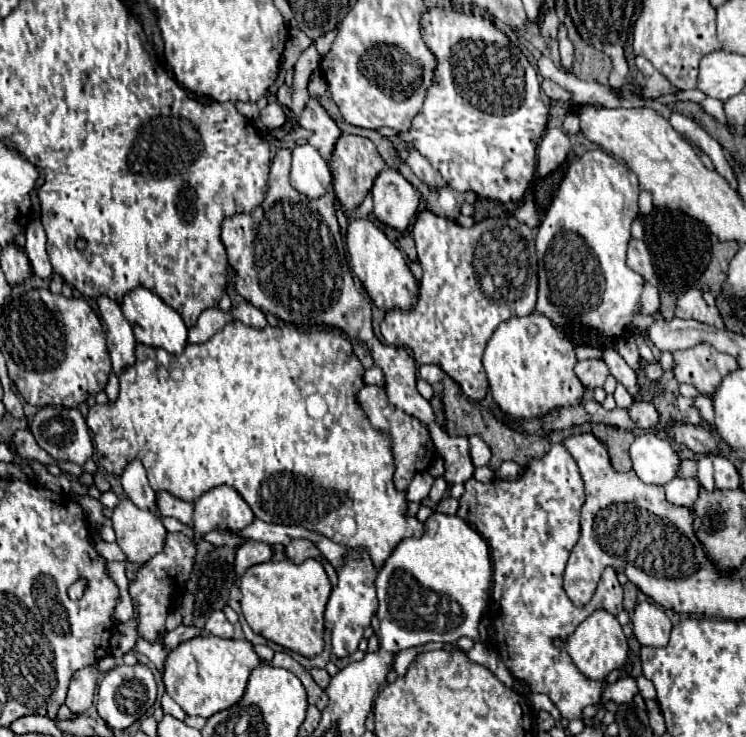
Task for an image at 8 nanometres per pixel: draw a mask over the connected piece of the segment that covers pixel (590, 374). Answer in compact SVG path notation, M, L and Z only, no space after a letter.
M583 360L583 362L575 364L575 374L583 382L585 388L593 390L597 386L603 386L603 382L609 374L609 368L603 360Z

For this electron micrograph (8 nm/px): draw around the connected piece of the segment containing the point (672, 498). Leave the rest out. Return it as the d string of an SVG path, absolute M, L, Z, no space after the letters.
M673 478L667 486L665 486L665 494L667 500L679 506L691 506L695 504L695 500L699 498L699 480L697 478Z

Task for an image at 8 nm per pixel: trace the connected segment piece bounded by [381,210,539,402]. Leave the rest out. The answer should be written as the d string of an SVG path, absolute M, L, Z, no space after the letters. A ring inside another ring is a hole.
M423 210L423 212L419 212L417 222L415 222L413 228L411 228L411 236L413 236L413 240L415 240L415 244L417 244L419 264L421 264L421 268L423 268L423 278L421 278L421 282L419 282L419 298L417 298L415 306L413 306L411 310L407 310L407 312L405 312L405 310L391 310L391 312L387 312L385 320L381 322L381 334L383 334L383 338L385 338L387 344L405 344L405 348L411 348L411 352L417 356L417 364L437 364L437 366L441 366L441 368L445 370L445 374L449 374L449 376L461 386L461 390L465 392L467 398L481 402L481 400L485 398L487 390L489 390L489 382L487 382L487 376L485 376L485 370L483 370L483 364L481 364L481 356L483 356L483 350L485 350L487 340L491 338L491 334L495 332L495 328L497 328L501 322L509 320L511 316L527 316L527 314L535 312L535 300L537 300L537 288L539 288L539 286L537 286L537 252L535 252L533 230L531 230L527 224L517 222L513 216L487 218L487 220L475 222L471 228L463 228L463 226L459 226L457 222L449 220L449 218L437 216L437 214L429 212L429 210ZM483 244L487 244L485 254L489 254L489 276L485 274L483 290L481 290L479 276L477 276L479 272L475 270L475 252L477 252L477 246L483 246Z

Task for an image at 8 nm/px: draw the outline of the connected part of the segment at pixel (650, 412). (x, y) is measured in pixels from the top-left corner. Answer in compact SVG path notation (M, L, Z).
M635 400L631 410L631 420L645 430L661 430L661 418L659 418L659 410L651 404L651 402L639 402Z

